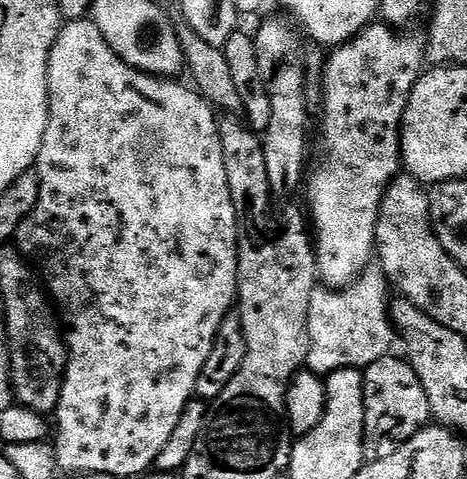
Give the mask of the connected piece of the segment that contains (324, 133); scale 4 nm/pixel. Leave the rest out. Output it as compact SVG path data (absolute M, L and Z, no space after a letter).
M373 22L353 40L335 45L322 68L324 117L320 120L320 157L306 176L306 212L314 233L316 270L325 288L347 288L364 275L369 267L368 259L374 256L380 203L392 179L402 172L400 123L404 120L412 88L426 68L424 40L404 35L408 34L389 28L383 22Z

